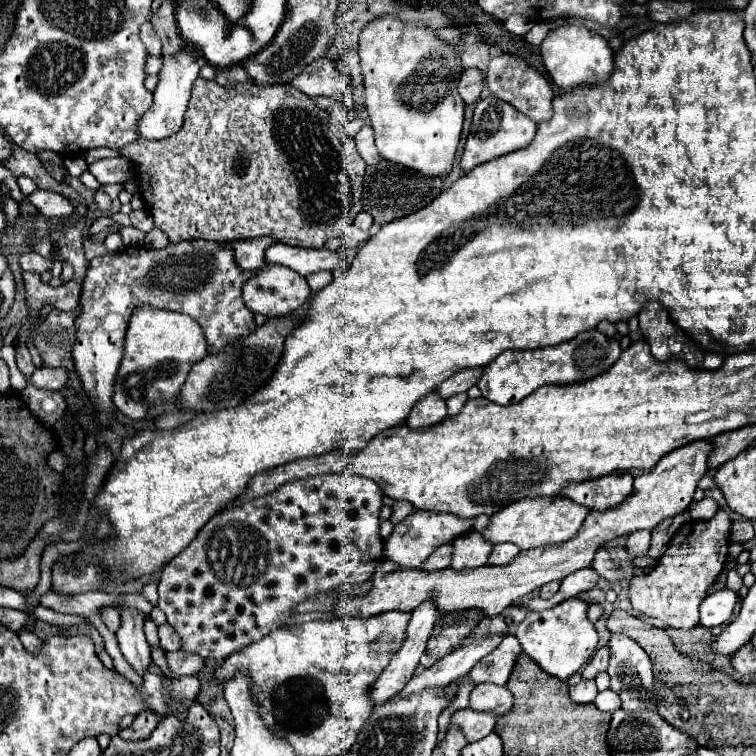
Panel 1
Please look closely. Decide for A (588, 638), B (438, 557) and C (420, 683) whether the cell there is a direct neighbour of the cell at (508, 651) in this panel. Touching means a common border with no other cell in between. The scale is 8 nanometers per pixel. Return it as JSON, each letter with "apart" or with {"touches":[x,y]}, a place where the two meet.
{"A":{"touches":[518,642]},"B":"apart","C":{"touches":[486,655]}}

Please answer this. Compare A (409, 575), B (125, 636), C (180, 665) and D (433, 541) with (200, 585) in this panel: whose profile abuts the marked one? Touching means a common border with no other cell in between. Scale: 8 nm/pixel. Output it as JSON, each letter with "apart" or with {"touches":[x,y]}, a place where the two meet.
{"A":{"touches":[375,569]},"B":"apart","C":{"touches":[193,654]},"D":{"touches":[383,549]}}

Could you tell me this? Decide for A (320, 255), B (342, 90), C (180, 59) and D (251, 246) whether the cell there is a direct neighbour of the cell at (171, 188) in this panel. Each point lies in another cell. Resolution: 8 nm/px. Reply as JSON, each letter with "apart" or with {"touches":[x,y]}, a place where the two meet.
{"A":{"touches":[299,246]},"B":{"touches":[302,91]},"C":{"touches":[182,119]},"D":{"touches":[253,237]}}

